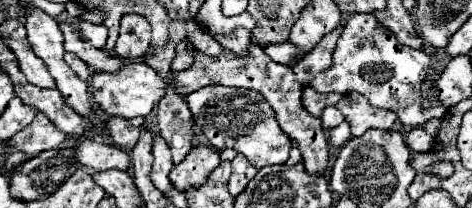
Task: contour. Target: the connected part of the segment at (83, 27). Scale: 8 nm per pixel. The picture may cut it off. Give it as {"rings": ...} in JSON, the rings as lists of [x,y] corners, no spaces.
{"rings":[[[81,16],[77,18],[77,32],[81,34],[83,40],[87,40],[91,46],[103,48],[105,40],[107,40],[107,28],[103,24],[91,24],[87,20],[83,20]]]}

